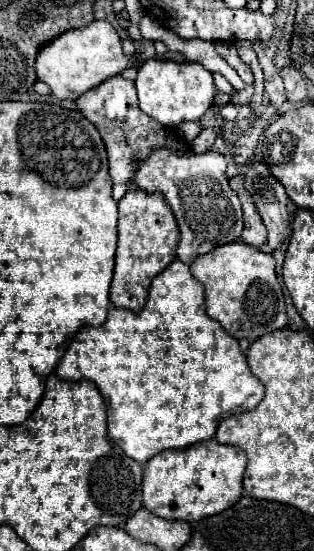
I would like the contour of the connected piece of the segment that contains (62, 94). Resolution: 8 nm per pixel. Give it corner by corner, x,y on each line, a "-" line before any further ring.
93,20
91,24
75,30
67,30
61,36
55,36
37,50
35,74
37,80
49,84
55,98
77,100
87,90
99,86
107,78
119,74
127,66
141,64
137,58
127,58
121,52
121,38
117,30
105,20

